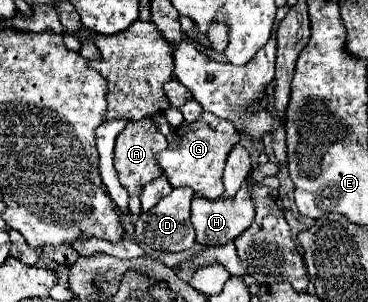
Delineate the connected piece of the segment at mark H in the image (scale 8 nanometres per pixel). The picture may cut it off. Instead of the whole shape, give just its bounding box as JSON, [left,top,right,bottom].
[191,184,255,246]

